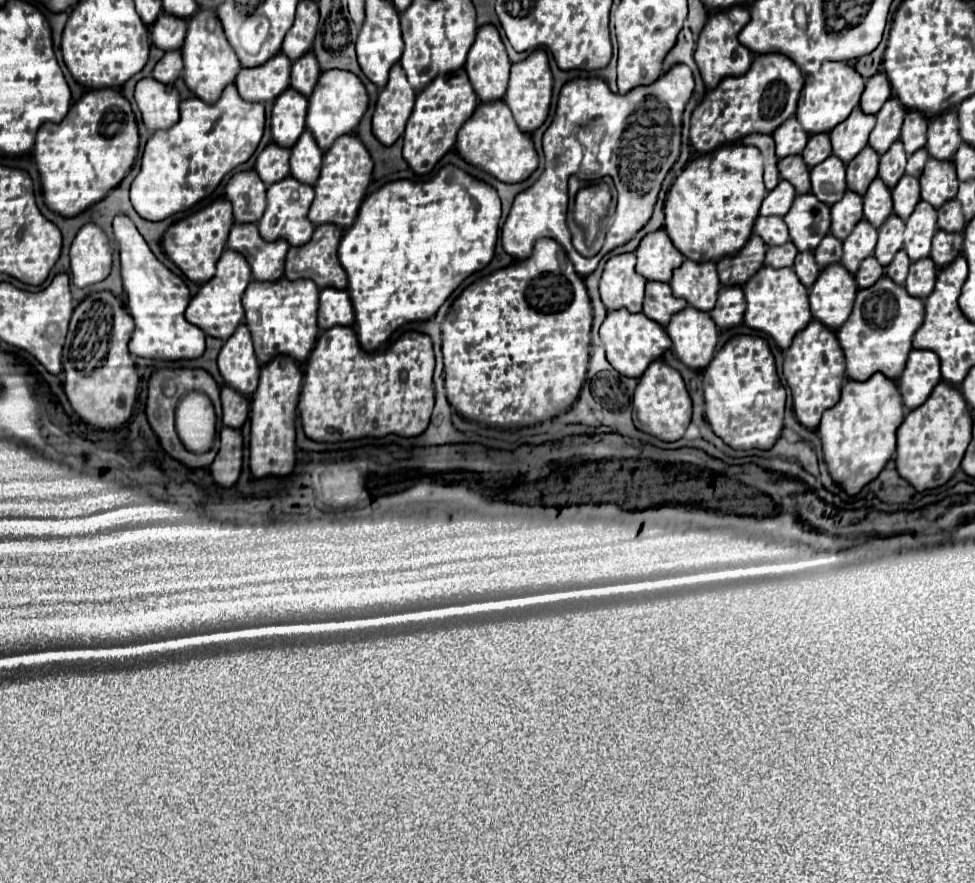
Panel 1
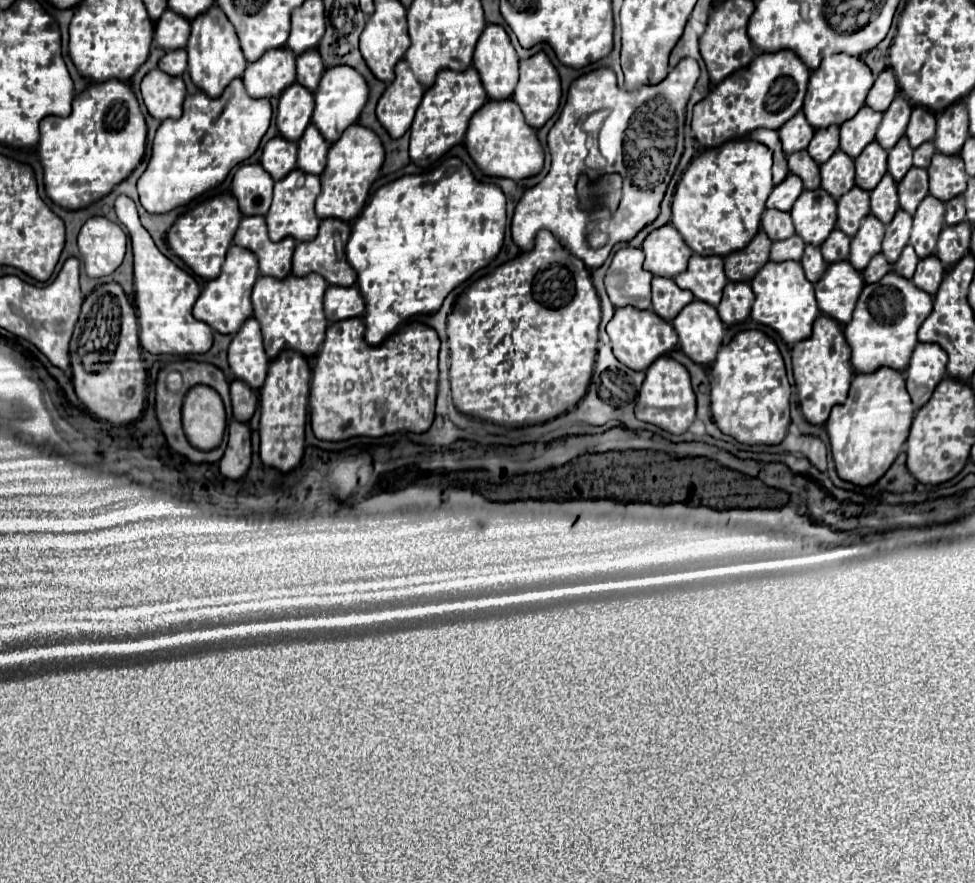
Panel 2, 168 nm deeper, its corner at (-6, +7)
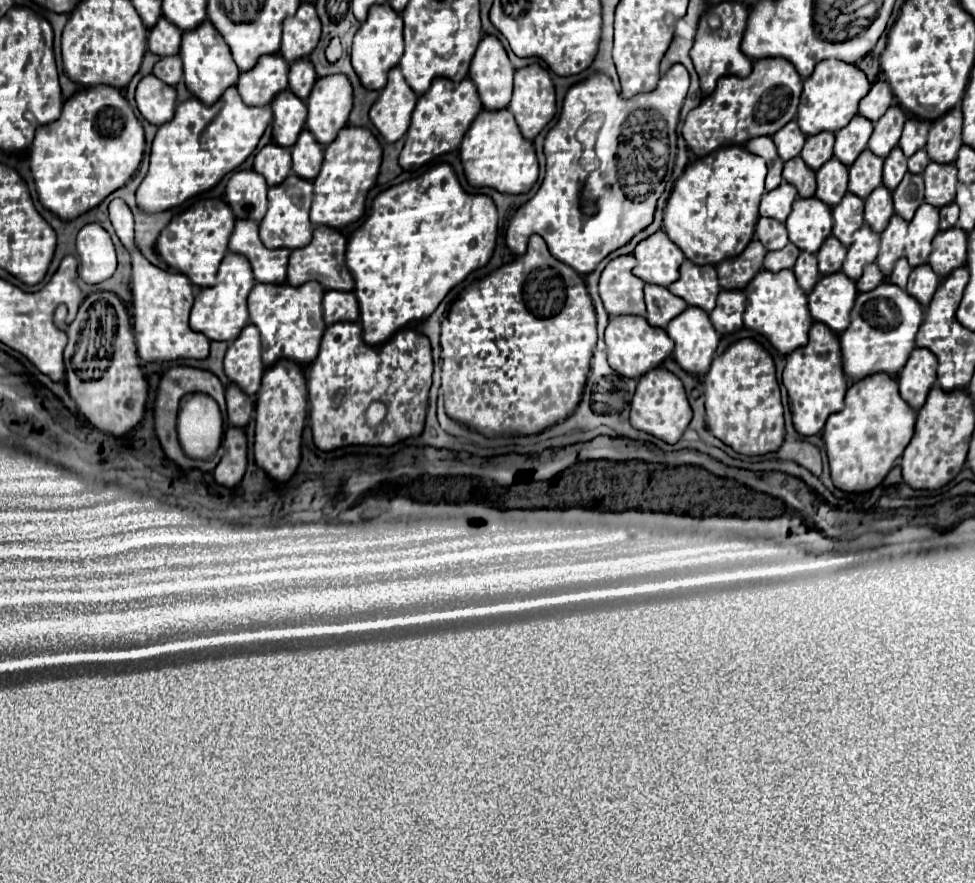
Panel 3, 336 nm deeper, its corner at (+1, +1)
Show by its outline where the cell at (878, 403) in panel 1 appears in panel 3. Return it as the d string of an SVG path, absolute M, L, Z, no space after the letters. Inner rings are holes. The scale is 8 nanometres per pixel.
M872 374L854 382L846 392L846 406L842 412L832 414L824 426L824 444L830 467L832 482L844 492L868 492L876 488L886 474L892 470L898 456L902 456L908 446L916 424L916 412L900 398L898 382L888 374Z

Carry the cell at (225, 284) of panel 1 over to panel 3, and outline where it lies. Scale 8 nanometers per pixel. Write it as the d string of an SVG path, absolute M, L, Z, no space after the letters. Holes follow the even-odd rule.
M228 252L220 264L216 286L204 288L196 296L192 312L190 312L190 328L194 332L202 332L210 340L236 340L240 330L248 324L246 298L248 298L250 290L254 288L254 284L256 284L256 280L254 280L248 258L244 258L242 254Z

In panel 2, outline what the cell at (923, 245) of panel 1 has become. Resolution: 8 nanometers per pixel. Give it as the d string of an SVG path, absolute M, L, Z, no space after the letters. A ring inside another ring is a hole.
M925 196L913 216L911 246L919 258L931 256L935 252L937 236L945 224L945 204L935 196Z

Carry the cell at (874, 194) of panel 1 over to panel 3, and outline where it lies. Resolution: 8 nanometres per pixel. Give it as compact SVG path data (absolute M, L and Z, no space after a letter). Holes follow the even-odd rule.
M878 186L868 198L866 198L866 212L864 212L864 220L866 224L874 230L874 232L882 232L890 218L894 214L894 206L892 206L892 194L888 188Z

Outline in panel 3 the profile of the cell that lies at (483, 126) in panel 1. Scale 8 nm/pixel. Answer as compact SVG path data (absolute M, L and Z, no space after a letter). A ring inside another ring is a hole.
M482 110L476 116L462 140L460 160L468 184L476 188L488 186L502 194L524 194L538 180L538 160L534 146L520 134L514 116L508 110Z

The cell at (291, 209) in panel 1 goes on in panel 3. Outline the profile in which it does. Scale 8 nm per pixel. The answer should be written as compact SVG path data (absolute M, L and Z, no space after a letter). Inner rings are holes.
M290 174L280 186L268 190L268 212L260 222L260 240L266 248L304 248L312 240L312 224L308 220L308 210L312 202L312 182L296 174Z

